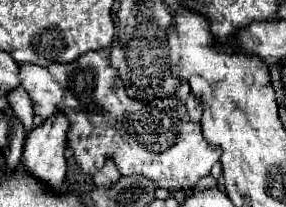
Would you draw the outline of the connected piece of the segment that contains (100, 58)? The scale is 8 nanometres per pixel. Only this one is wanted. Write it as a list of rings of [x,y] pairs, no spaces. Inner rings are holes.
[[[87,52],[71,64],[51,64],[47,68],[23,64],[21,86],[33,102],[35,116],[43,120],[55,114],[67,116],[67,148],[71,148],[83,174],[93,176],[105,160],[113,160],[123,176],[141,174],[157,188],[193,190],[221,158],[221,150],[205,140],[201,126],[189,120],[185,102],[175,94],[149,102],[129,98],[105,52]]]

